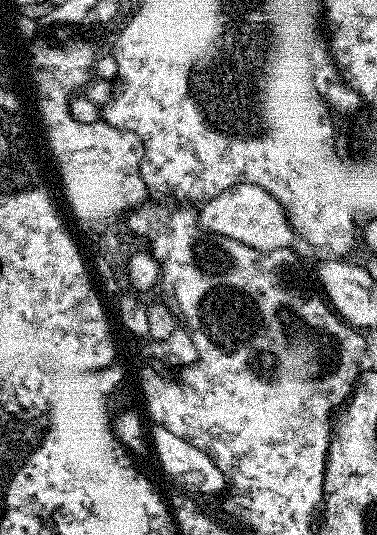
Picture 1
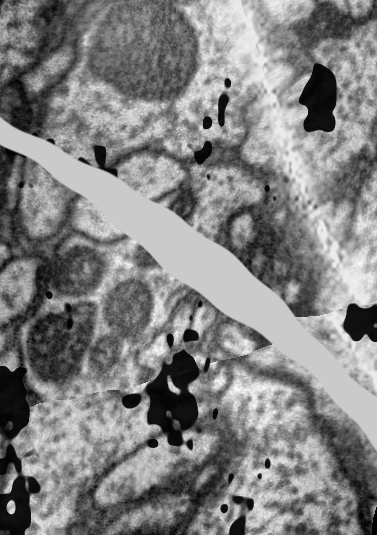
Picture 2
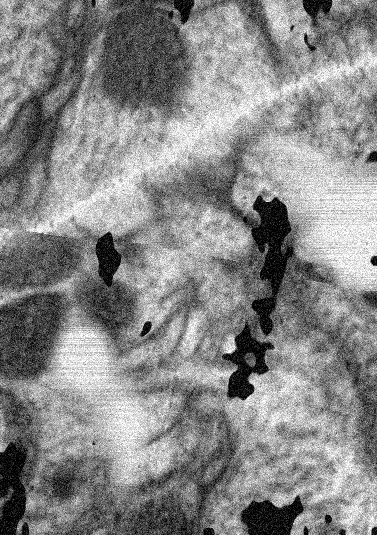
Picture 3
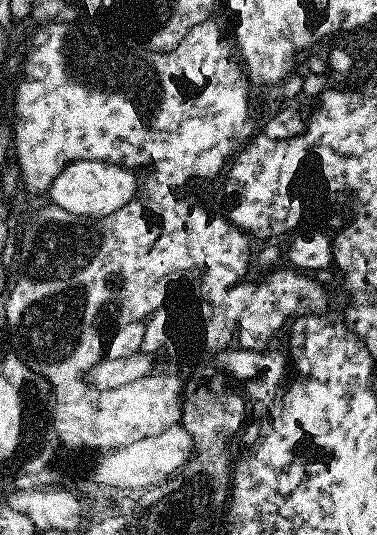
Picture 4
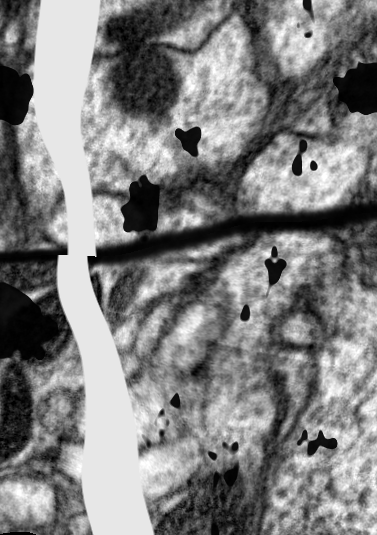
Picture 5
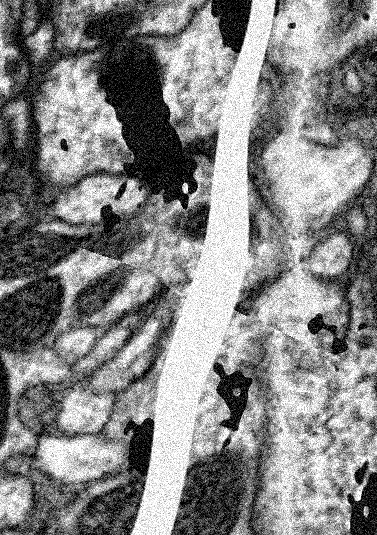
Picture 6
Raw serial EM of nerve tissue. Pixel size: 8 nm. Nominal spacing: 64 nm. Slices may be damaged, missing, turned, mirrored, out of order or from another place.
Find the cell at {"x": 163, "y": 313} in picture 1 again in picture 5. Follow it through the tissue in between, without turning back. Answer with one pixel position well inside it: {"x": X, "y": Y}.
{"x": 151, "y": 327}

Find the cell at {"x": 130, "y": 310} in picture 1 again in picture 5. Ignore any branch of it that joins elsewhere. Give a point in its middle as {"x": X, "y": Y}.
{"x": 183, "y": 348}

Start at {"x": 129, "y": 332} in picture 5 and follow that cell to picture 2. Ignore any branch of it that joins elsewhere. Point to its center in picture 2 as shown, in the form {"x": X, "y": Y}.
{"x": 157, "y": 352}

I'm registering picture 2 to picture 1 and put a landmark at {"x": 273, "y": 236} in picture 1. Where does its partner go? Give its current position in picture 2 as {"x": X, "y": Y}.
{"x": 94, "y": 230}

